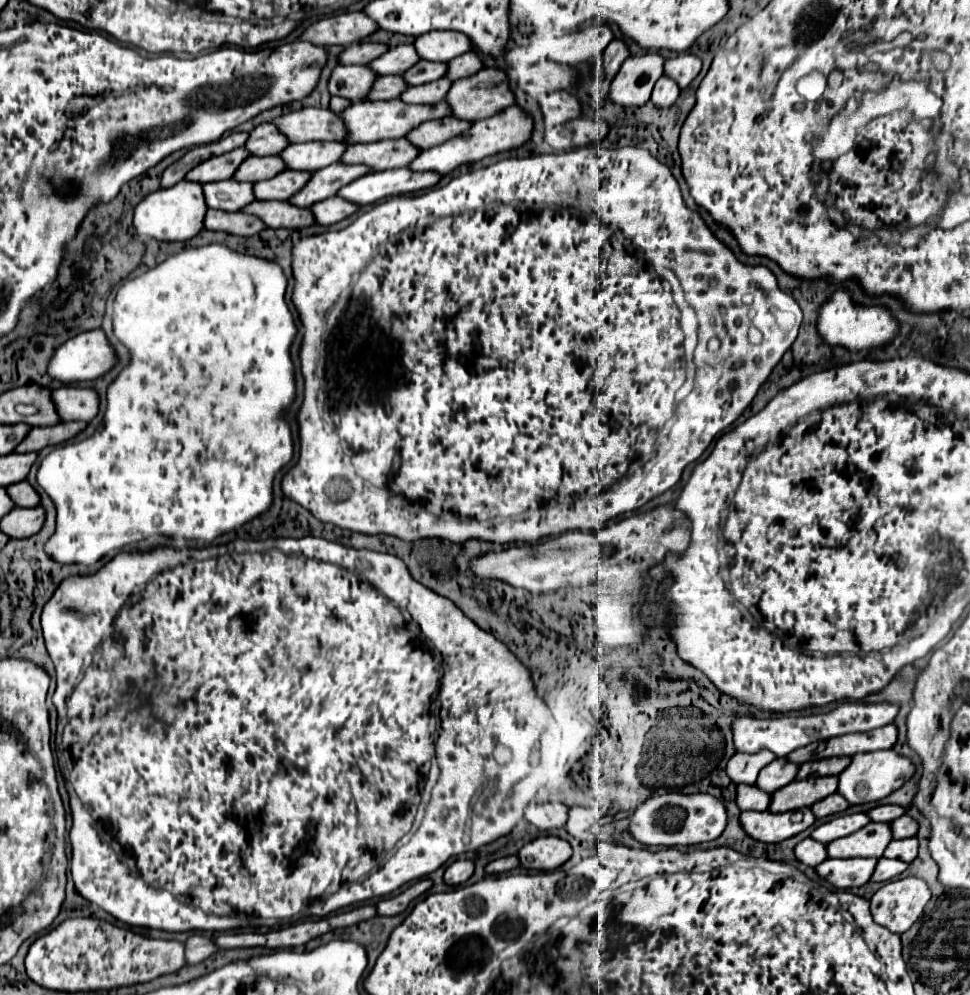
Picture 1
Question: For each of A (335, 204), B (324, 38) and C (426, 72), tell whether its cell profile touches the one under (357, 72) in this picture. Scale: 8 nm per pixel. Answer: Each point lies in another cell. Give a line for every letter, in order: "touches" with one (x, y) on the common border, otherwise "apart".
A: apart
B: apart
C: apart

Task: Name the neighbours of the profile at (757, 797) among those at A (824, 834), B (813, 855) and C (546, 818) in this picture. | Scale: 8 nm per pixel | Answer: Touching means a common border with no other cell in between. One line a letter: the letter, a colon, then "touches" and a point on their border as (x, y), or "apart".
A: apart
B: apart
C: apart

